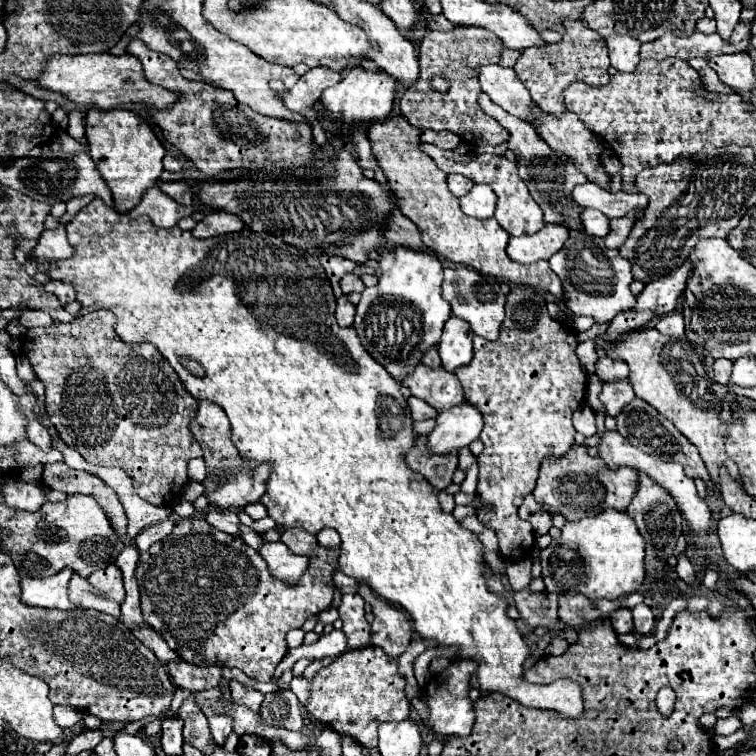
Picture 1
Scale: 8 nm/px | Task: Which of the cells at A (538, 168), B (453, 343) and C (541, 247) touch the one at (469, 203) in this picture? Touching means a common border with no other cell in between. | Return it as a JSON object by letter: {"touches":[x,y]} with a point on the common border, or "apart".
{"A":"apart","B":"apart","C":"apart"}

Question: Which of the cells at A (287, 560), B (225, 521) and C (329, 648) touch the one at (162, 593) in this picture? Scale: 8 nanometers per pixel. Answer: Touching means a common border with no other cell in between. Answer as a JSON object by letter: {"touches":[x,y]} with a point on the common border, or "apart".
{"A":{"touches":[278,577]},"B":{"touches":[220,529]},"C":{"touches":[278,664]}}

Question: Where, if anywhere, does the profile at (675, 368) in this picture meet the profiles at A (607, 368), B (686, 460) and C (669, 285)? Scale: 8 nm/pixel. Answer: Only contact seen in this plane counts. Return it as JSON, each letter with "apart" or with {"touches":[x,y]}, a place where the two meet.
{"A":{"touches":[622,360]},"B":{"touches":[681,433]},"C":{"touches":[621,335]}}

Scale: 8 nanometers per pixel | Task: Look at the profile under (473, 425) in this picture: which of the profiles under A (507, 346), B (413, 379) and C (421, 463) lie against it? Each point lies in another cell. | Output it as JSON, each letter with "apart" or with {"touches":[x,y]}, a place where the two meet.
{"A":{"touches":[481,415]},"B":{"touches":[451,406]},"C":{"touches":[434,451]}}

